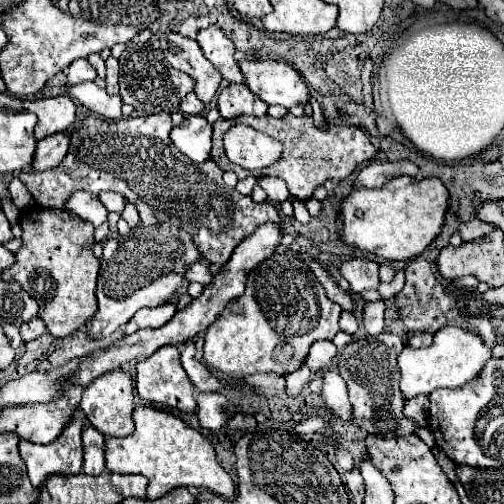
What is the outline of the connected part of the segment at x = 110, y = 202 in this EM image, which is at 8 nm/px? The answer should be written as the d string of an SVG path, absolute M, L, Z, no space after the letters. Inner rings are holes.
M99 193L101 203L107 207L107 211L115 211L121 213L125 207L125 197L119 193Z

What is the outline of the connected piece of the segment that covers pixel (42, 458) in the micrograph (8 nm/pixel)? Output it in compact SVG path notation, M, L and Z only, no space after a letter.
M73 415L61 435L49 445L35 445L23 439L19 442L21 457L27 465L33 487L41 487L49 475L55 473L81 473L83 467L83 419Z

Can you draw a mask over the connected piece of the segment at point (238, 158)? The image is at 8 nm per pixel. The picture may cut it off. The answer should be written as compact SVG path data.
M233 125L225 133L223 143L229 161L241 165L247 171L271 167L281 159L283 153L283 145L277 139L259 133L249 125Z

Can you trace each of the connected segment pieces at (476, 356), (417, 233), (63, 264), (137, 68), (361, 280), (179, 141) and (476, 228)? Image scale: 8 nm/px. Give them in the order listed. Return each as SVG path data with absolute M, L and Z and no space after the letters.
M445 325L433 335L433 343L425 349L403 349L397 357L399 369L401 369L401 391L405 399L411 399L415 395L429 395L437 387L461 387L463 383L469 383L475 379L483 365L493 357L493 349L483 341L481 335L471 333L467 329Z
M395 177L391 181L385 183L385 187L379 189L353 189L339 205L337 217L343 223L343 229L339 233L339 239L343 245L359 249L359 251L367 251L383 261L409 261L417 255L421 255L427 245L437 237L437 233L443 227L443 219L447 213L447 199L449 193L445 189L445 185L441 183L441 179L421 179L417 181L415 177Z
M37 205L23 209L19 223L23 227L23 245L15 253L17 263L9 267L9 271L3 271L1 279L17 281L39 303L39 317L47 325L47 331L53 337L63 339L75 333L79 327L87 325L89 319L93 319L93 315L97 313L95 289L97 289L99 259L91 251L95 243L93 239L95 227L89 227L89 223L81 223L79 219L69 219L69 215L65 215L65 211L61 209L39 209Z
M149 45L135 47L135 49L127 47L121 53L119 63L121 63L121 99L123 103L133 105L143 115L153 115L161 111L167 111L167 113L179 111L181 99L195 89L195 81L189 75L169 67L161 51Z
M351 259L341 265L341 275L349 281L355 295L379 287L379 265L369 259Z
M187 115L179 125L173 127L171 141L191 161L205 163L211 153L211 131L213 127L203 115Z
M471 219L471 221L465 221L461 223L459 227L459 233L463 237L463 241L473 241L473 239L479 239L483 235L489 235L493 231L493 225L481 221L481 219Z

